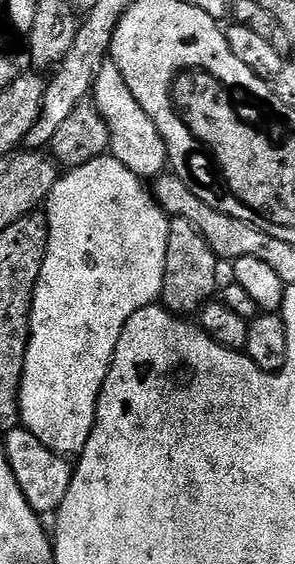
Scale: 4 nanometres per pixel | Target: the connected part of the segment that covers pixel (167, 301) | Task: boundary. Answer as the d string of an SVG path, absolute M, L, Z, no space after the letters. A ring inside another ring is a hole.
M173 217L170 218L170 223L169 243L165 247L165 279L161 304L163 308L176 315L195 315L216 296L220 288L219 265L221 266L221 261L215 256L209 243L201 235L201 231L197 231L197 227L189 223L189 219Z

